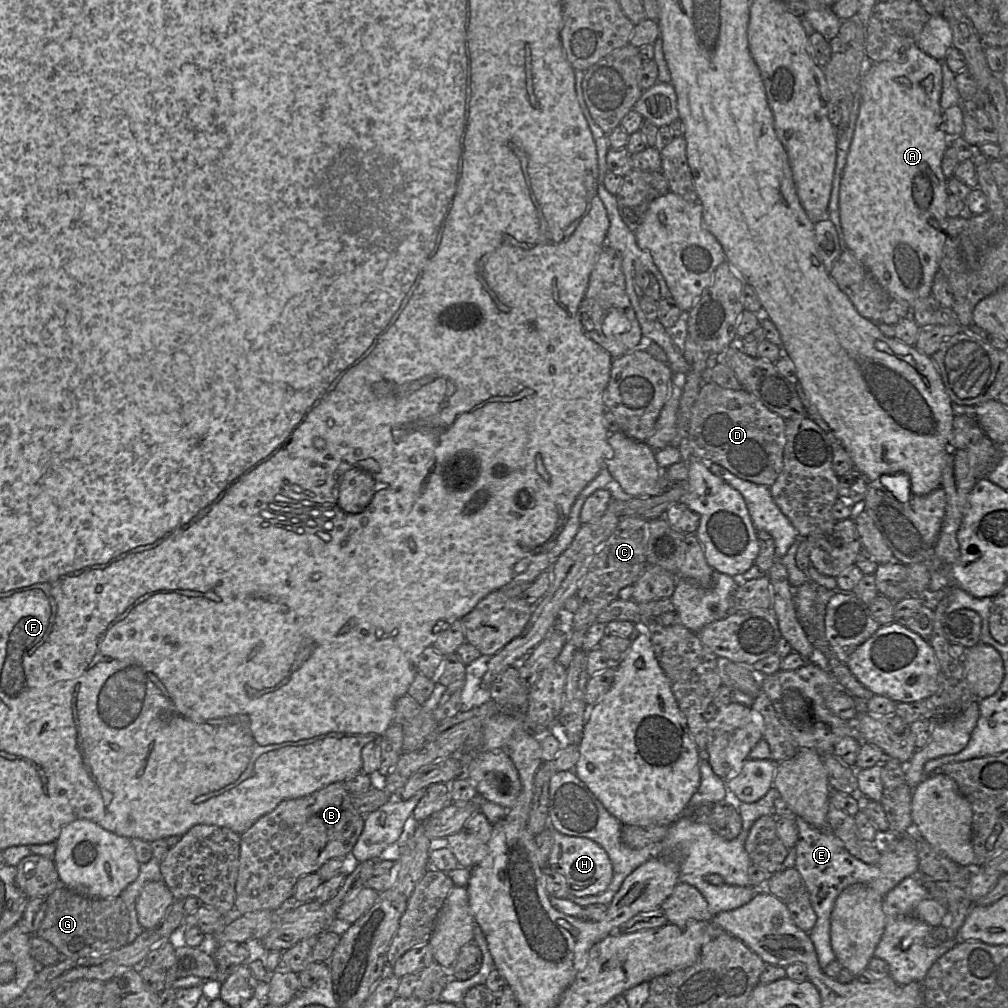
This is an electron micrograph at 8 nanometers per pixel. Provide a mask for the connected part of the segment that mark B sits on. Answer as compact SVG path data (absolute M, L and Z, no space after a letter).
M334 782L310 795L287 799L240 833L235 908L241 913L276 911L292 900L298 879L315 873L328 860L344 858L364 828L365 816L353 807L343 782Z

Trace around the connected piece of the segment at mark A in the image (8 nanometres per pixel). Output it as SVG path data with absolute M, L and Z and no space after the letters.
M916 44L909 47L902 58L897 61L874 63L860 81L858 115L839 186L839 218L847 249L871 273L891 299L903 299L907 301L911 306L911 310L912 304L916 300L923 299L931 294L932 282L939 270L939 261L946 237L946 219L948 218L946 205L949 192L946 184L947 178L941 170L941 160L944 150L948 146L948 138L946 133L940 129L942 121L942 109L940 107L941 89L942 71L940 61L924 53Z

